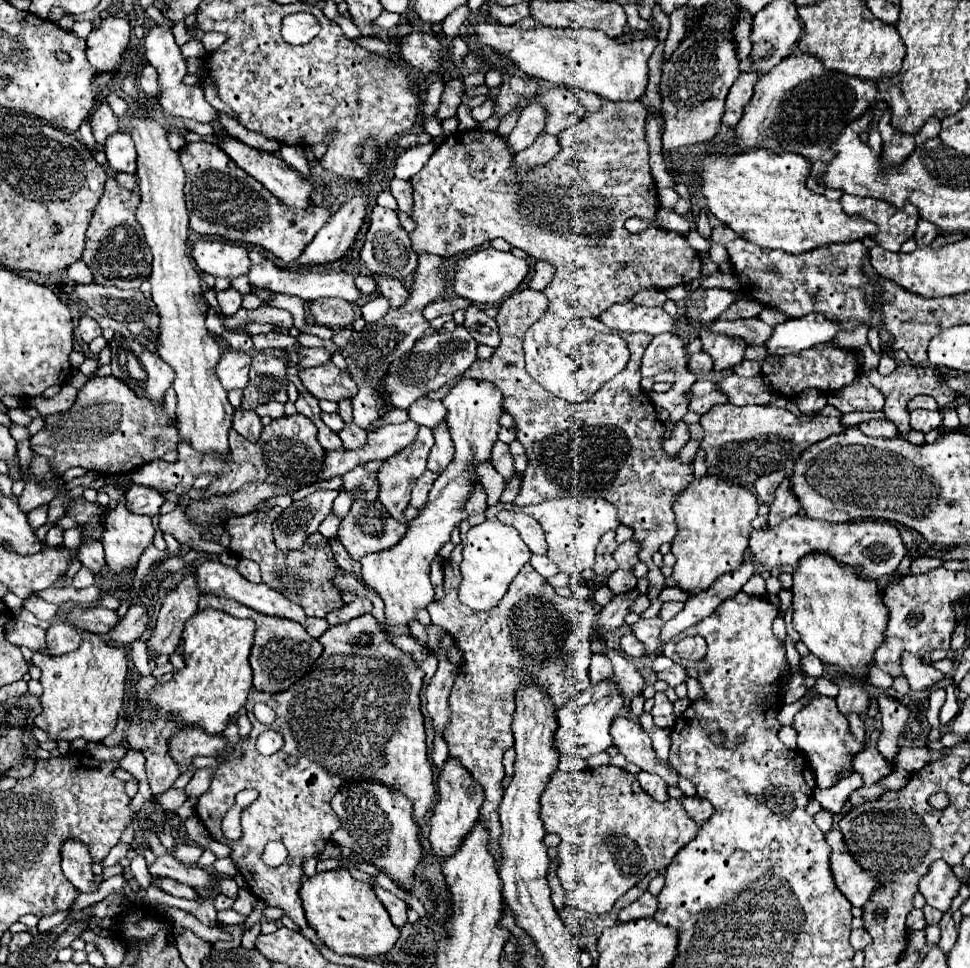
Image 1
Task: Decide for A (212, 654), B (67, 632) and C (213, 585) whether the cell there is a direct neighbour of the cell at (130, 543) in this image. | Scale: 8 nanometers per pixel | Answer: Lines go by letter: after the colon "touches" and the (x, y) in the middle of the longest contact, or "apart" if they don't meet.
A: apart
B: apart
C: apart

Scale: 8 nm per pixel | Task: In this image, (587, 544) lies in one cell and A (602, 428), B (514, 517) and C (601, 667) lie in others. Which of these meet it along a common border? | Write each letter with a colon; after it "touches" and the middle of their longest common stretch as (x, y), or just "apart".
A: touches (577, 496)
B: touches (530, 517)
C: apart

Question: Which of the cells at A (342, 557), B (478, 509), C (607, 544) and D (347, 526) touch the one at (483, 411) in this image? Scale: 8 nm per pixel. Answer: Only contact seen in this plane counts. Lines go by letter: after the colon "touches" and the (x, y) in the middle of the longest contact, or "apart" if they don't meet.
A: touches (361, 570)
B: touches (466, 504)
C: apart
D: touches (389, 547)

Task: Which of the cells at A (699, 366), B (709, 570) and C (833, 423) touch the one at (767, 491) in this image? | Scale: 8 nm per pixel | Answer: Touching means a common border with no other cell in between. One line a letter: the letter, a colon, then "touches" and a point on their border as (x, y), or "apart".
A: apart
B: touches (756, 496)
C: touches (769, 473)

